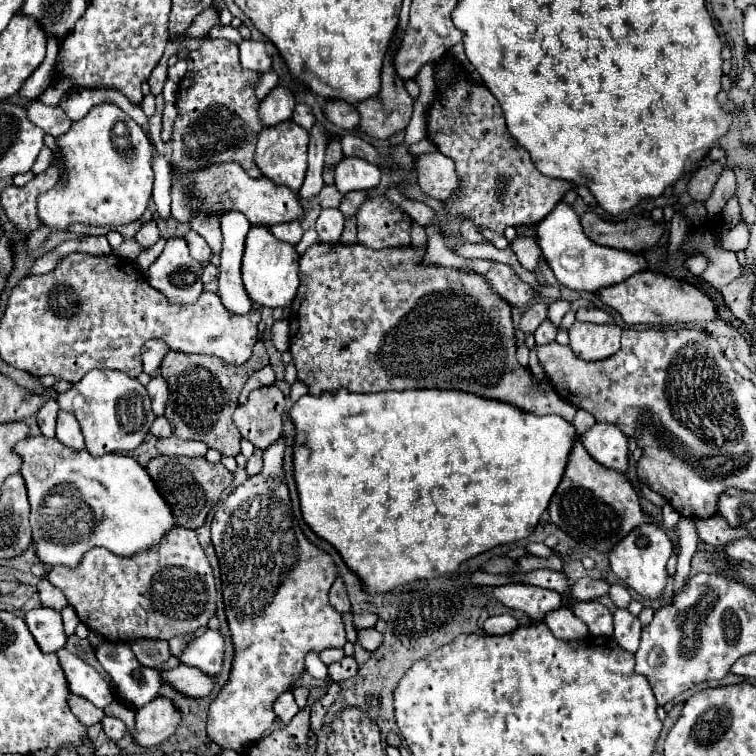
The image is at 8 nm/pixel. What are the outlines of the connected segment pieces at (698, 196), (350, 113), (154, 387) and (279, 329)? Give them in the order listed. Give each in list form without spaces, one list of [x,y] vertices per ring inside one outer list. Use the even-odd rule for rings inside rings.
[[[715,162],[715,164],[709,164],[709,166],[703,166],[703,168],[697,168],[689,180],[689,194],[693,200],[707,200],[707,196],[711,194],[713,190],[713,184],[717,180],[721,172],[721,164]]]
[[[333,100],[327,102],[325,106],[325,116],[341,130],[355,130],[359,126],[359,112],[355,106],[343,100]]]
[[[163,376],[151,378],[151,382],[147,384],[147,392],[149,392],[149,396],[151,396],[155,416],[163,416],[165,402],[167,402],[167,396],[169,396],[169,388],[167,388],[167,382],[163,380]]]
[[[277,320],[273,326],[273,344],[279,348],[279,352],[289,348],[289,324],[285,320]]]

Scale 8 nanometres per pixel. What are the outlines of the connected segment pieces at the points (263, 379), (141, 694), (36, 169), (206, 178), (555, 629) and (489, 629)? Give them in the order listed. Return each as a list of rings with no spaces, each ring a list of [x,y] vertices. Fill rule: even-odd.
[[[265,366],[261,370],[257,370],[249,380],[247,384],[243,386],[243,392],[241,392],[241,402],[247,400],[247,394],[251,392],[251,388],[259,388],[259,386],[267,386],[267,384],[273,384],[275,382],[275,372],[271,366]]]
[[[105,642],[97,648],[97,660],[111,676],[117,696],[131,708],[141,708],[159,696],[161,670],[139,664],[133,650],[121,642]]]
[[[44,146],[37,156],[33,168],[31,168],[33,174],[41,174],[41,172],[45,171],[50,166],[51,160],[52,152],[48,147]]]
[[[221,164],[211,166],[201,172],[195,172],[191,176],[181,176],[179,172],[173,172],[173,202],[171,202],[171,216],[179,222],[189,222],[191,214],[205,212],[205,214],[221,214],[227,210],[239,210],[247,216],[251,224],[283,224],[305,218],[305,210],[299,204],[299,198],[295,192],[291,192],[287,186],[277,186],[269,178],[249,178],[239,164]],[[189,182],[195,182],[195,188],[191,190]]]
[[[565,606],[555,612],[549,612],[545,616],[545,624],[559,640],[585,640],[589,634],[587,626]]]
[[[501,614],[501,616],[491,616],[485,620],[483,624],[483,632],[487,632],[489,636],[495,634],[507,634],[511,630],[517,628],[517,620],[511,614]]]

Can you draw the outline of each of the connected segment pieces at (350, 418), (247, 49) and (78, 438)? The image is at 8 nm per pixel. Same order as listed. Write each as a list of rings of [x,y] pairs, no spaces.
[[[347,390],[335,392],[335,396],[301,396],[289,410],[295,424],[295,482],[301,498],[301,512],[311,530],[333,544],[343,556],[345,564],[363,580],[367,592],[387,592],[395,586],[407,584],[411,580],[435,578],[455,572],[457,566],[493,546],[517,542],[527,538],[541,514],[547,510],[549,500],[563,478],[571,448],[581,440],[575,426],[561,416],[537,416],[533,412],[523,412],[513,404],[503,404],[501,400],[483,400],[483,396],[471,396],[467,392],[443,392],[443,390],[403,390],[403,392],[377,392],[377,394],[351,394]]]
[[[243,40],[239,44],[239,50],[241,50],[241,66],[245,70],[253,70],[259,74],[271,70],[271,56],[267,54],[267,48],[263,42]]]
[[[63,410],[59,412],[59,418],[57,418],[57,438],[59,438],[67,448],[73,448],[73,450],[83,450],[83,448],[85,448],[79,422],[75,420],[73,414],[63,412]]]

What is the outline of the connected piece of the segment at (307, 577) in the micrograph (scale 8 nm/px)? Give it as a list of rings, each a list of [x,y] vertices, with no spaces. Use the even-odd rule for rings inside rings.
[[[279,438],[265,450],[263,470],[237,486],[237,490],[223,502],[223,512],[215,512],[211,524],[211,540],[221,564],[223,602],[231,628],[231,640],[235,646],[235,660],[229,682],[223,686],[217,700],[209,708],[207,734],[219,746],[231,748],[235,752],[241,752],[251,742],[257,742],[271,728],[275,720],[273,702],[281,692],[289,690],[297,676],[303,672],[303,660],[309,650],[321,652],[329,646],[343,648],[345,644],[341,614],[329,604],[329,588],[337,576],[337,566],[325,550],[313,546],[305,538],[293,516],[283,470],[283,456],[285,438]]]

